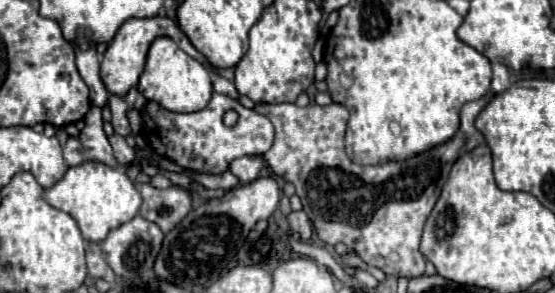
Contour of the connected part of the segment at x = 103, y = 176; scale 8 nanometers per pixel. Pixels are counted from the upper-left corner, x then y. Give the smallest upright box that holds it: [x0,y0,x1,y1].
[45,161,141,243]

